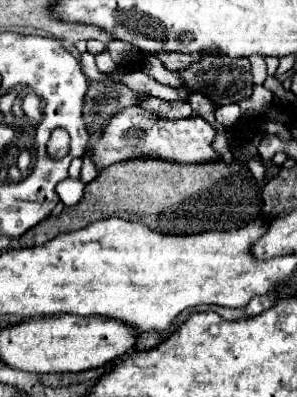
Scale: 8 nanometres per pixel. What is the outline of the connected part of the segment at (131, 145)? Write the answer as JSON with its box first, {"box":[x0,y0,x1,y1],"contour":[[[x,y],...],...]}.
{"box":[93,106,221,170],"contour":[[[141,106],[125,108],[107,124],[101,140],[93,146],[93,164],[101,170],[115,162],[137,160],[137,158],[157,158],[175,164],[209,164],[221,162],[221,154],[213,148],[217,130],[201,116],[189,116],[179,120],[159,118]]]}

